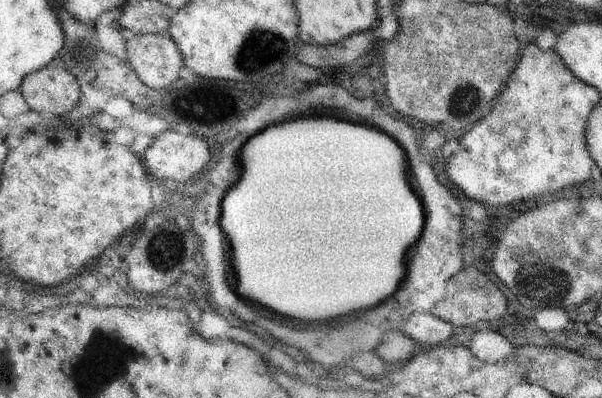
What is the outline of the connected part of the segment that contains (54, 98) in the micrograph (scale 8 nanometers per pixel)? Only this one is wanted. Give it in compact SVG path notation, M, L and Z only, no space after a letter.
M52 65L28 73L19 90L31 110L46 115L53 122L59 122L69 113L81 95L78 79L69 70Z

